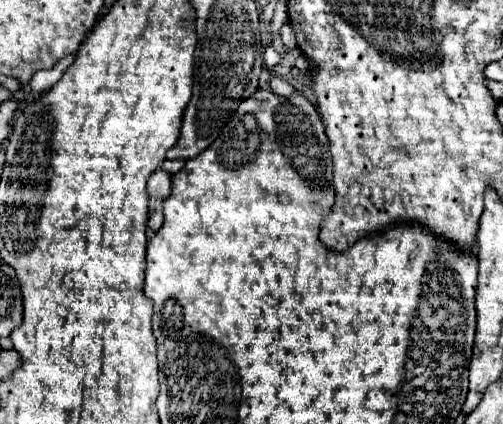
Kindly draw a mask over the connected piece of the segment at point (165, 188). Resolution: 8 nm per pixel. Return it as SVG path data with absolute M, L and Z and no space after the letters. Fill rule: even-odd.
M157 168L147 183L147 192L149 195L149 230L157 232L161 222L163 222L163 214L161 214L161 202L167 194L171 193L171 176Z

